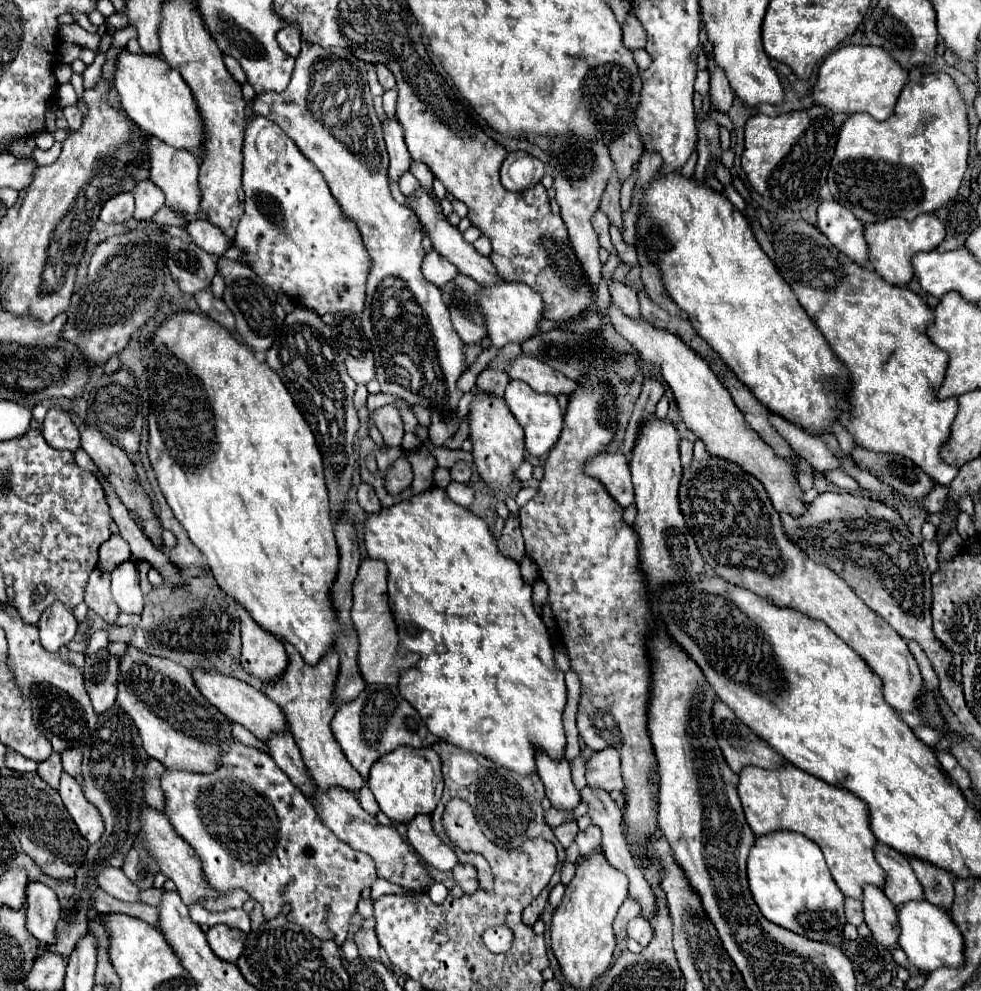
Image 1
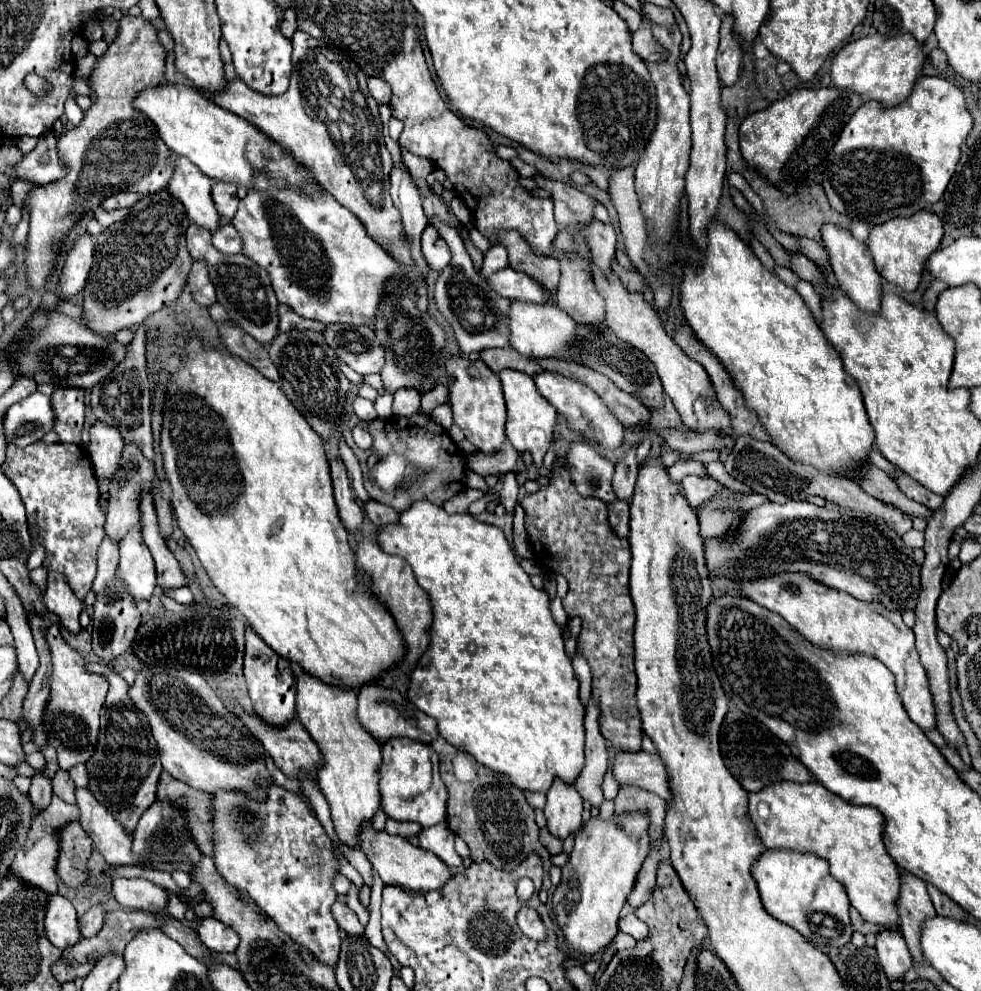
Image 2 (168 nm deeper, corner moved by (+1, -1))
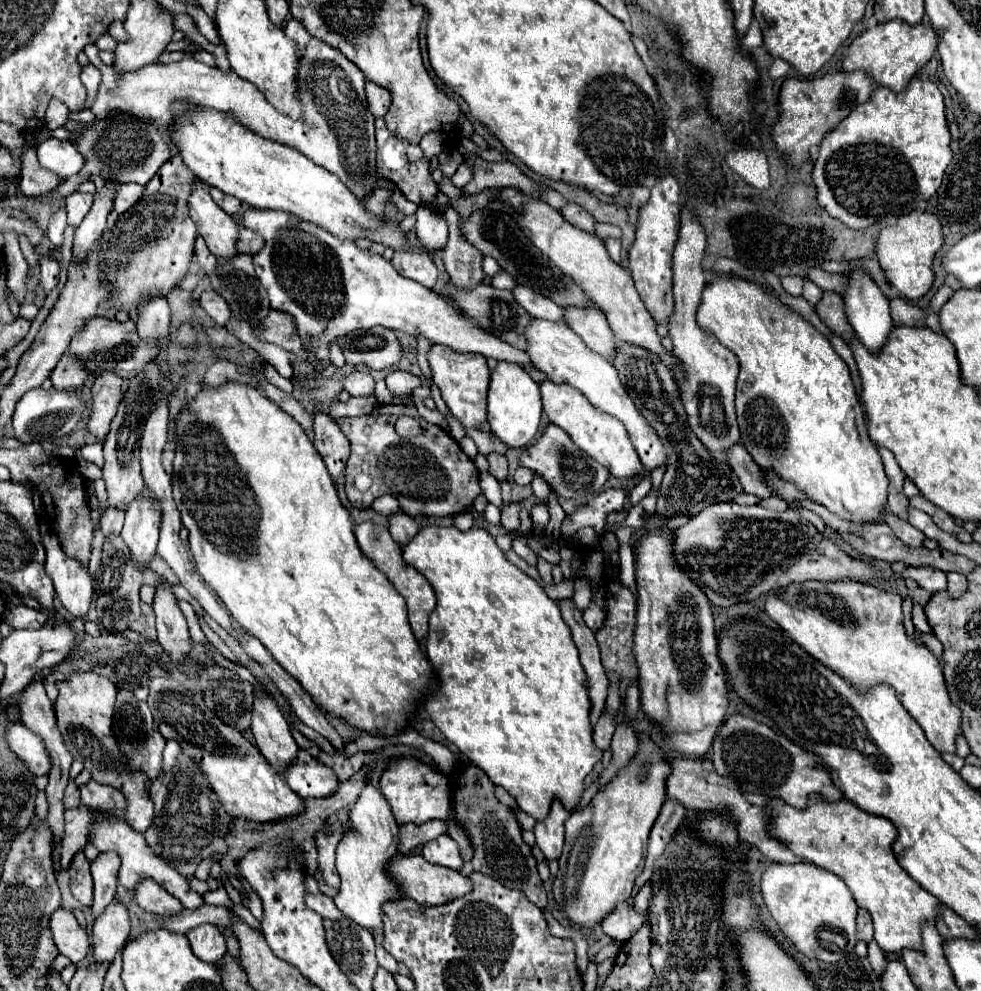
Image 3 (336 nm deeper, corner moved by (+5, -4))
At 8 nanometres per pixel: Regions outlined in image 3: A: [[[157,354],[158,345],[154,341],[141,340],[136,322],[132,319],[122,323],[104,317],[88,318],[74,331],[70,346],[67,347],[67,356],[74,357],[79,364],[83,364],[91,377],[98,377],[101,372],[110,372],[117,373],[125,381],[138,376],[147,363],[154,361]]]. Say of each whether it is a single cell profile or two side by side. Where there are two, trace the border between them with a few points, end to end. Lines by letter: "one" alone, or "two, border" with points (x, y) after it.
A: one

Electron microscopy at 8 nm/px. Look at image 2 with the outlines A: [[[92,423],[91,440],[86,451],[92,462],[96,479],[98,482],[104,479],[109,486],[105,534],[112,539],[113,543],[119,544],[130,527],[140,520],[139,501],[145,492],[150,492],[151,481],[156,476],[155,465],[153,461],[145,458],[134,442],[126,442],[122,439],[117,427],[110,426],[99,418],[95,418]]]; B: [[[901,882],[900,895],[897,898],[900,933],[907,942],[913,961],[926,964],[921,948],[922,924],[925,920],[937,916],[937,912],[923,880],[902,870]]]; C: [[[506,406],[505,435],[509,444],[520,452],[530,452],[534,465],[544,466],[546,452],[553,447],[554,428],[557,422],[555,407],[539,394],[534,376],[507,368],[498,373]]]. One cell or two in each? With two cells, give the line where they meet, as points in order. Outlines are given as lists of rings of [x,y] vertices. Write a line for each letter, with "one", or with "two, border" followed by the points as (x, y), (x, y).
A: two, border (125, 441), (117, 463), (109, 484)
B: one
C: one

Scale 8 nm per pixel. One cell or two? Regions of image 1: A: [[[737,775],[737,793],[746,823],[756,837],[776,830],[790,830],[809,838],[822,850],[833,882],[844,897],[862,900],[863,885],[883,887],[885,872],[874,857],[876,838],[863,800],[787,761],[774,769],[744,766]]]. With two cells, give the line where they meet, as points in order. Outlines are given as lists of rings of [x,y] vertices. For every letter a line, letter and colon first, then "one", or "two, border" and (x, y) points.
A: one

